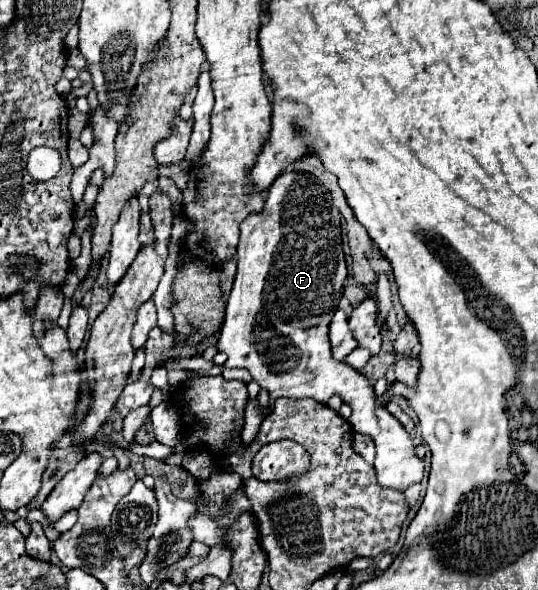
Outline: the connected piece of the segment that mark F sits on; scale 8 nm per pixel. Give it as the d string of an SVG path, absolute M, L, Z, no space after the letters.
M283 172L271 184L265 210L241 224L237 276L217 350L229 356L225 366L249 370L255 382L269 390L271 400L285 396L327 402L335 394L341 396L353 410L353 430L369 434L377 446L375 470L381 486L405 490L423 480L423 460L417 458L407 430L379 404L367 376L331 356L329 324L347 278L339 218L329 190L317 178Z

